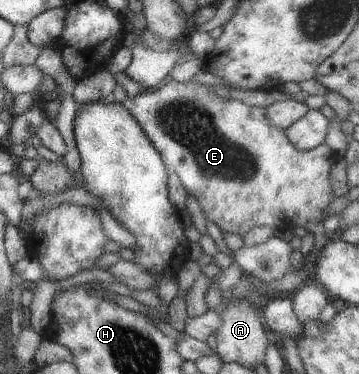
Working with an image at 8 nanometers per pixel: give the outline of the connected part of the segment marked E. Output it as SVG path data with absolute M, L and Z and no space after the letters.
M168 79L160 88L144 90L132 100L124 98L121 105L140 125L168 171L178 176L188 196L196 198L205 218L222 233L242 236L257 226L278 230L296 226L307 228L312 223L322 222L324 208L335 198L329 181L334 162L329 147L320 143L307 151L294 148L283 130L268 124L265 108L220 98L213 93L212 86L193 80L176 83Z

